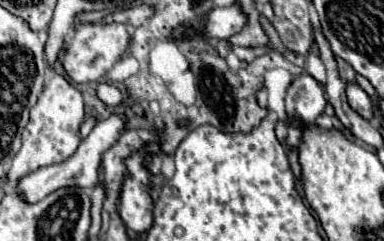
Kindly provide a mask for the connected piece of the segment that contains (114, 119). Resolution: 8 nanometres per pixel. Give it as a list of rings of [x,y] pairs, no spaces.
[[[111,114],[107,120],[101,120],[87,138],[81,140],[79,148],[75,150],[75,154],[65,160],[65,162],[59,162],[59,164],[53,164],[53,166],[47,166],[47,168],[39,168],[37,172],[25,176],[19,180],[19,186],[17,190],[23,194],[23,198],[27,202],[39,202],[43,200],[47,194],[63,188],[63,186],[81,186],[81,188],[93,188],[99,180],[99,162],[101,162],[101,156],[117,144],[117,140],[121,138],[123,130],[125,130],[125,124],[127,124],[127,116],[125,114]]]

